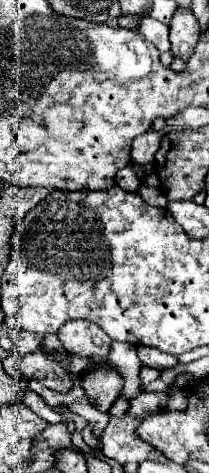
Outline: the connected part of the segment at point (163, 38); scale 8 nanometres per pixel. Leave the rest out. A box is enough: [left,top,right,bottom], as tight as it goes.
[138,17,170,53]

